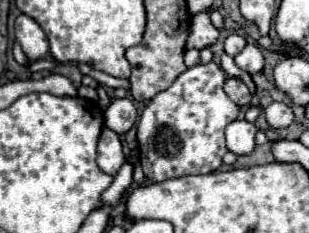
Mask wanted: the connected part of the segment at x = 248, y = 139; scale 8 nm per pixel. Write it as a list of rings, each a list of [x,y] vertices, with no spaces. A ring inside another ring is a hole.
[[[235,120],[225,128],[225,136],[227,136],[227,150],[243,156],[243,154],[251,154],[255,148],[255,124],[247,122],[247,120]]]

